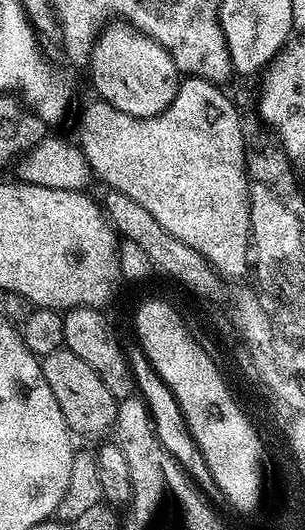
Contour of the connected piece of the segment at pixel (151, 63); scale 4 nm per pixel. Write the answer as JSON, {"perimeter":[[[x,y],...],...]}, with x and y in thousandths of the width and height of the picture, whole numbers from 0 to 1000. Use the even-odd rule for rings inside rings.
{"perimeter":[[[344,58],[318,72],[302,92],[302,160],[315,166],[311,181],[361,194],[387,209],[443,221],[515,221],[570,187],[584,172],[597,140],[577,128],[570,111],[505,74],[475,62],[416,58],[370,74],[364,60]]]}

